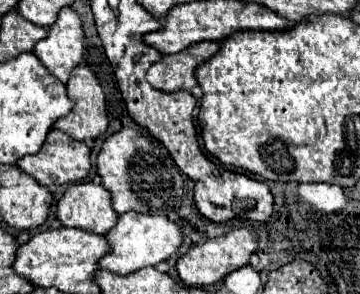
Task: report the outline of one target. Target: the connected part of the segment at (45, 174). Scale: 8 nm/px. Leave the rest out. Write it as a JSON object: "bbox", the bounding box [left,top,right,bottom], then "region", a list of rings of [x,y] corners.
{"bbox":[17,129,91,185],"region":[[[53,129],[49,131],[43,147],[39,149],[39,153],[35,155],[27,155],[23,159],[17,161],[17,167],[31,175],[37,183],[41,185],[63,185],[63,183],[77,183],[81,181],[83,177],[87,177],[89,169],[91,169],[91,163],[89,163],[89,155],[91,155],[91,149],[83,143],[83,141],[75,141],[71,137],[67,137],[65,133]]]}

